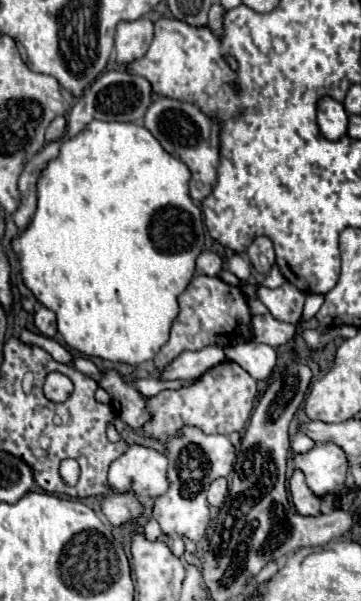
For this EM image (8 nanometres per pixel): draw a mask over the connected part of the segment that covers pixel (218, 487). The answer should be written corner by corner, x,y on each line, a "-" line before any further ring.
226,478
214,480
214,482
210,484
210,488
208,488
208,504
210,504
210,506
222,506
226,494
228,494

